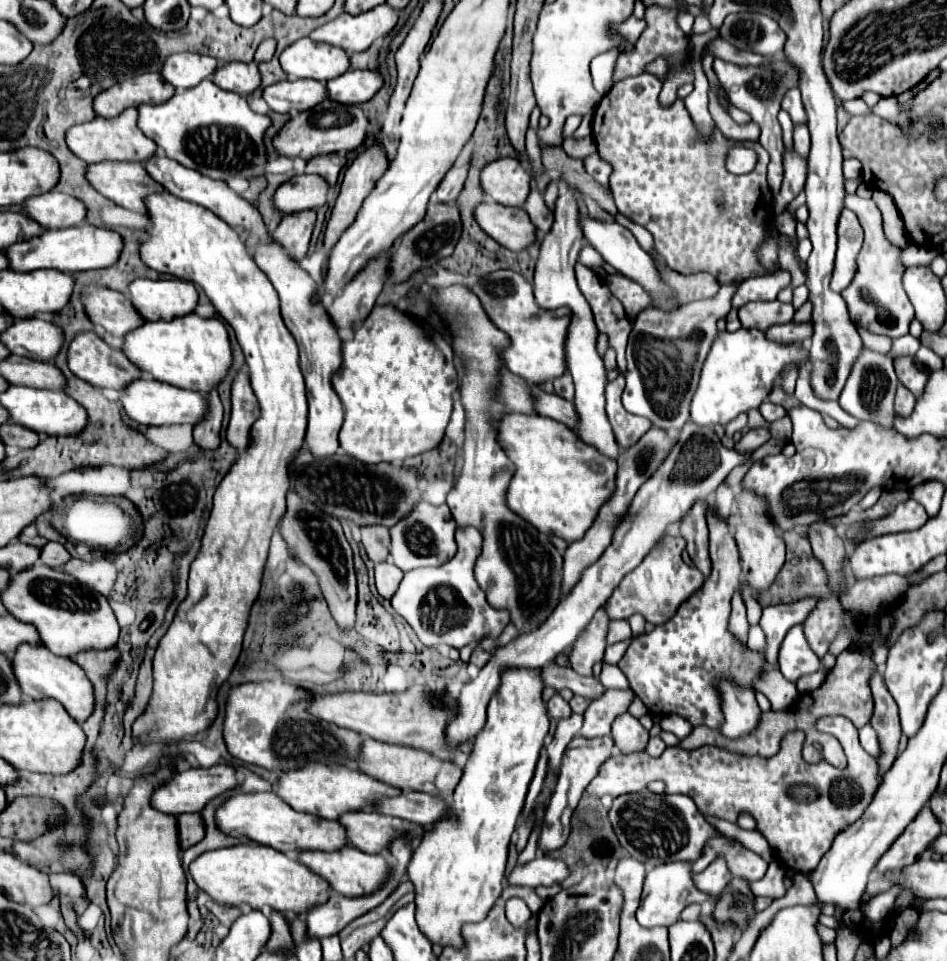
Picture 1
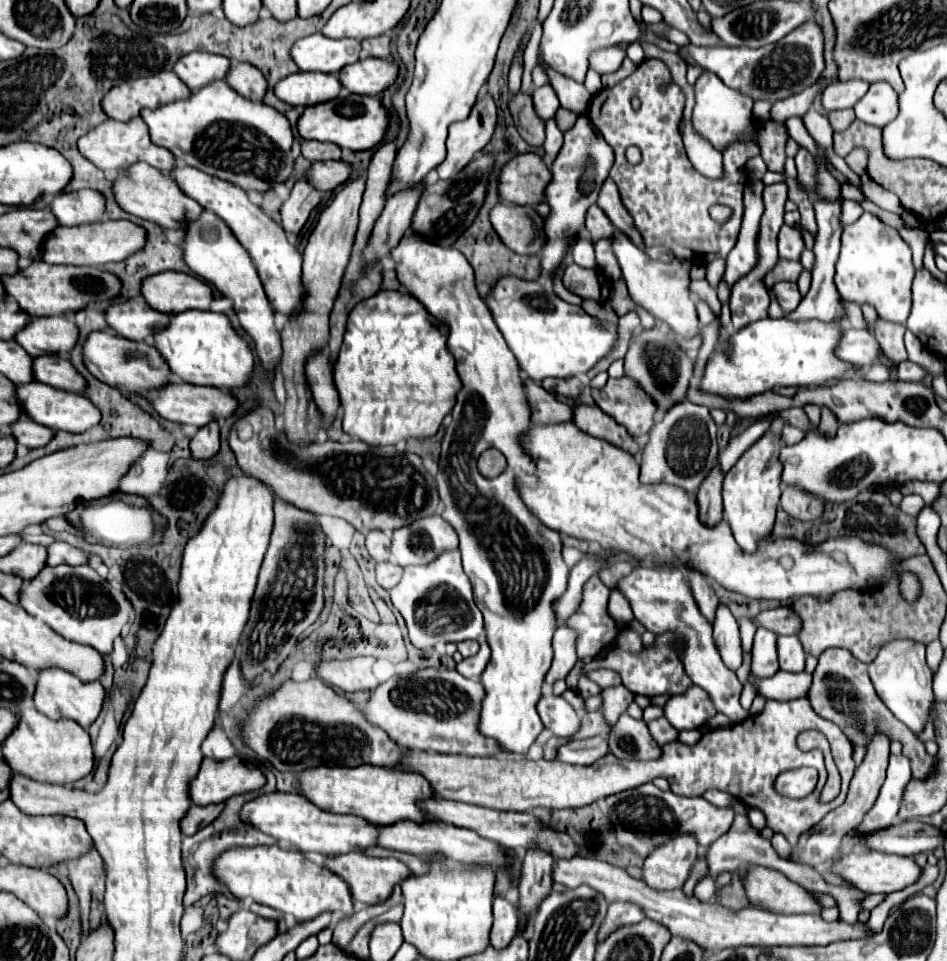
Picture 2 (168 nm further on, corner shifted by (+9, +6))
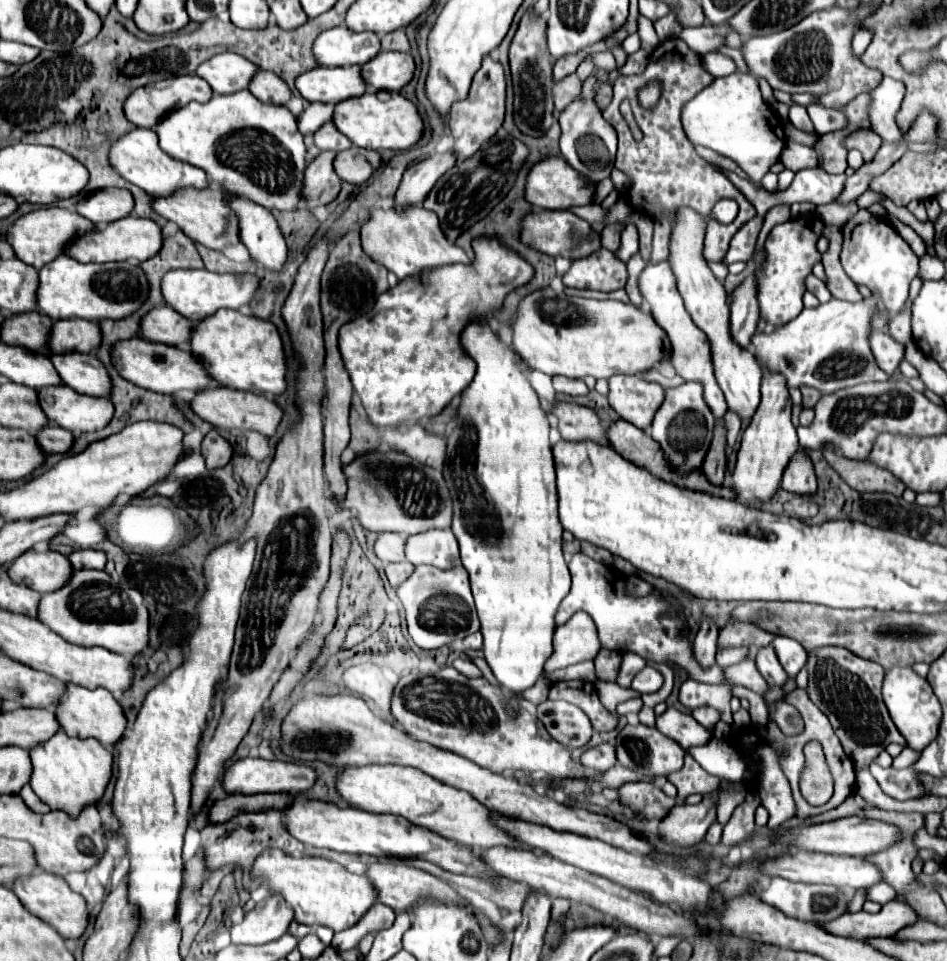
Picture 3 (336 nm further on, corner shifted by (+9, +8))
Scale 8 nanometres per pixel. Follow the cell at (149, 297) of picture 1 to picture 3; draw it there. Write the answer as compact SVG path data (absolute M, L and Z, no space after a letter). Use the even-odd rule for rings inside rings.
M170 270L162 278L162 296L164 302L180 312L190 322L202 320L202 316L210 316L220 308L232 308L238 310L242 306L248 306L254 300L258 278L256 276L242 276L244 284L238 286L236 274L214 274L208 270Z

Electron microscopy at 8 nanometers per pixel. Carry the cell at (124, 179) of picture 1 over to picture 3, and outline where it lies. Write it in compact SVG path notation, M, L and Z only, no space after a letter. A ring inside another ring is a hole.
M218 186L210 188L176 188L170 196L154 196L150 202L152 212L158 216L176 222L178 228L192 238L194 242L200 242L212 250L220 250L222 246L230 242L238 242L238 222L236 216L230 212L226 202L222 200L222 194Z

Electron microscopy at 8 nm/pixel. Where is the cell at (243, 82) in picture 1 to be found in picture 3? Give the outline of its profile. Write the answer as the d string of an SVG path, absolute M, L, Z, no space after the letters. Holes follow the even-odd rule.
M258 70L252 76L248 90L266 104L286 104L290 100L290 88L286 82L268 70Z

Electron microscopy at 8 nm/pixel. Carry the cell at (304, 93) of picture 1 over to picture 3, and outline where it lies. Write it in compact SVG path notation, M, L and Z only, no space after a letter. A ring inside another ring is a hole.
M342 66L342 68L312 68L304 74L300 74L296 78L296 88L302 94L302 98L306 98L308 102L328 102L328 104L336 104L338 100L348 100L350 96L362 96L362 92L366 92L366 84L362 84L360 76L360 66Z

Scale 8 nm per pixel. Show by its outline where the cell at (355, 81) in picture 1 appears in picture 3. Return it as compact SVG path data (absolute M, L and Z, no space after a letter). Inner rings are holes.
M380 52L372 60L360 66L362 80L374 90L398 92L412 80L414 60L402 52Z

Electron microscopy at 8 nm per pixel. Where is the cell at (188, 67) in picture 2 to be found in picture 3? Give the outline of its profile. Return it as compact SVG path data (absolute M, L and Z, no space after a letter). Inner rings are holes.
M222 52L204 60L196 68L196 76L206 80L214 94L238 92L248 86L248 80L258 70L256 64L234 52Z

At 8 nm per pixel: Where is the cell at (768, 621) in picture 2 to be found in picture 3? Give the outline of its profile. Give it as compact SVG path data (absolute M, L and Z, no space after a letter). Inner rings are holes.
M736 620L722 628L718 644L720 648L746 646L750 650L758 650L762 646L768 646L772 640L774 640L774 634L766 632L762 626L748 620Z

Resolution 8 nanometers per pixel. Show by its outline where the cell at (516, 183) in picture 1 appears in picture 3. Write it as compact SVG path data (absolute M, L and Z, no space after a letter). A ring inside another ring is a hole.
M546 156L540 162L536 162L528 176L526 176L526 186L524 186L524 198L536 208L548 208L548 210L566 210L570 206L584 206L592 202L594 188L582 180L572 168L558 156Z

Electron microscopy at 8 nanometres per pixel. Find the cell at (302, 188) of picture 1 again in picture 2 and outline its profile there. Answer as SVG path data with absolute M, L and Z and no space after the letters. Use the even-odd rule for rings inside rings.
M328 160L328 162L314 162L312 168L306 172L310 174L308 178L314 182L314 186L322 192L332 192L338 186L342 186L350 174L352 174L352 164L342 162L342 160Z

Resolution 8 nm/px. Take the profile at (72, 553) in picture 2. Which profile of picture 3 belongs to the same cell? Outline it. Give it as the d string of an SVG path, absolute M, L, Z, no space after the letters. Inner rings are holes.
M74 550L68 556L68 560L70 560L74 570L78 570L78 568L96 568L96 570L102 570L104 564L106 564L106 554L100 552L100 550Z

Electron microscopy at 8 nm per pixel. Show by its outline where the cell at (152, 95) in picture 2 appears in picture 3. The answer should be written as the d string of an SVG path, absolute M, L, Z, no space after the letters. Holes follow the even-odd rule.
M174 76L174 78L166 78L166 80L160 80L160 82L152 82L152 84L146 84L142 88L136 88L126 100L124 100L124 114L126 118L134 124L134 126L142 126L142 128L152 128L166 112L170 112L170 108L176 108L176 106L182 106L182 104L188 104L192 100L196 102L204 102L212 96L212 90L210 86L198 78L198 76Z

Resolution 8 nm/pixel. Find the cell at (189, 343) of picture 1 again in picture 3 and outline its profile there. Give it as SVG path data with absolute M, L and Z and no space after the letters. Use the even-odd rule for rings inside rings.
M218 310L214 316L206 316L198 324L194 324L188 344L190 344L192 356L196 356L202 362L208 376L220 386L228 386L236 390L258 388L260 392L266 392L270 396L278 396L286 388L286 360L284 360L282 340L272 322L254 318L250 314L242 314L238 310Z

